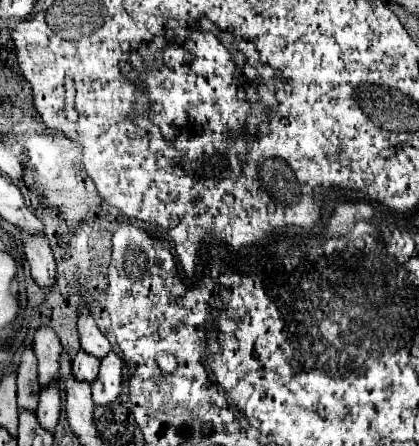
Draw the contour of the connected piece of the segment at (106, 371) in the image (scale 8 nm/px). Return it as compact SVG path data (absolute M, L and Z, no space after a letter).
M110 352L100 362L100 376L92 382L92 398L96 406L110 406L122 392L122 360Z

